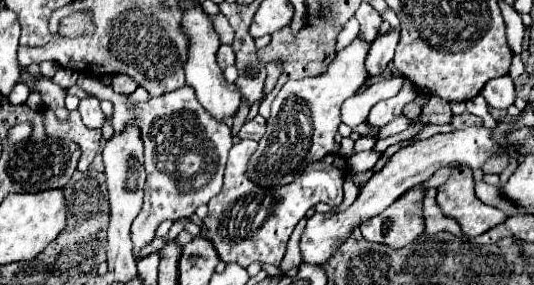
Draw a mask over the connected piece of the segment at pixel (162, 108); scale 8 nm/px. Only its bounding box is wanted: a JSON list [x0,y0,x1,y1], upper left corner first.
[78,75,232,257]

